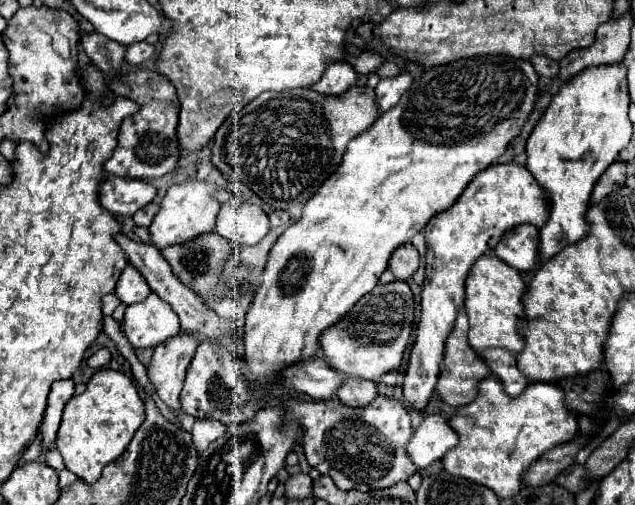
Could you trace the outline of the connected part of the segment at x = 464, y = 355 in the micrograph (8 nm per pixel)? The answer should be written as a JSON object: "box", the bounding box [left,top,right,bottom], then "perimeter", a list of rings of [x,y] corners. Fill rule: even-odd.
{"box":[436,312,490,408],"perimeter":[[[460,312],[456,318],[454,332],[446,340],[444,364],[440,370],[440,380],[438,380],[436,392],[440,394],[442,400],[446,400],[446,404],[450,404],[454,408],[466,406],[468,402],[472,402],[478,396],[478,386],[488,374],[490,374],[488,364],[472,350],[472,346],[468,346],[468,318],[466,318],[466,312]]]}

